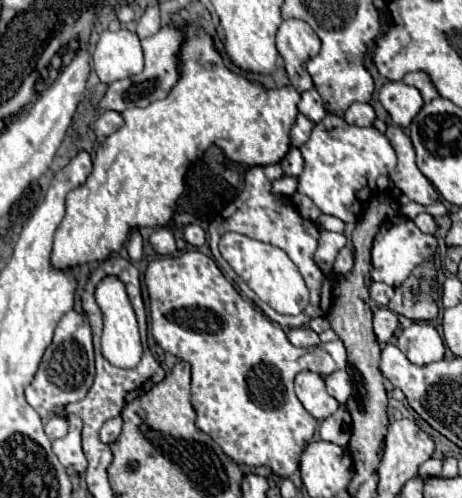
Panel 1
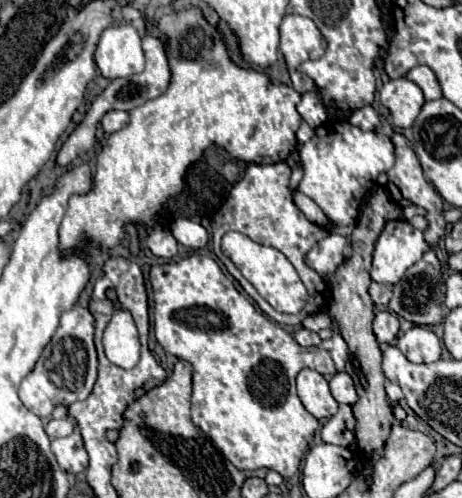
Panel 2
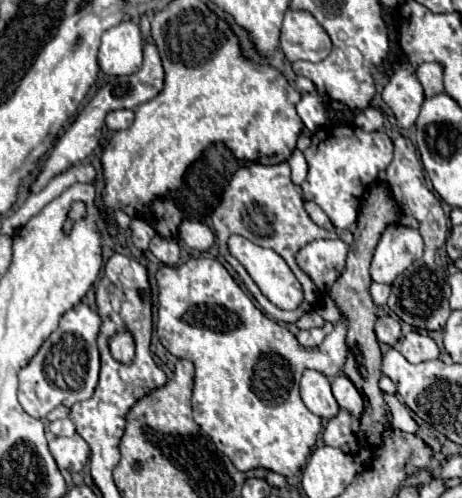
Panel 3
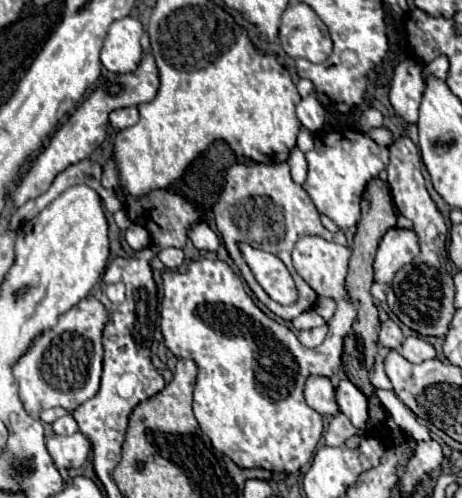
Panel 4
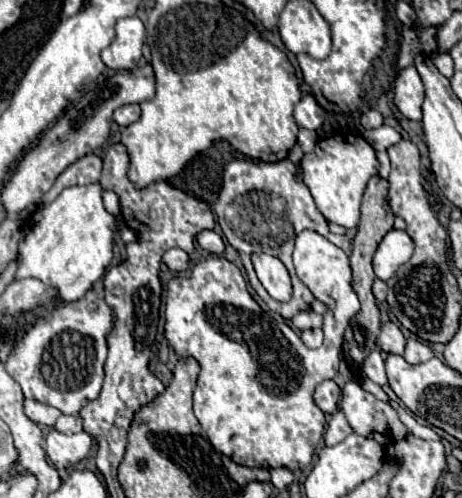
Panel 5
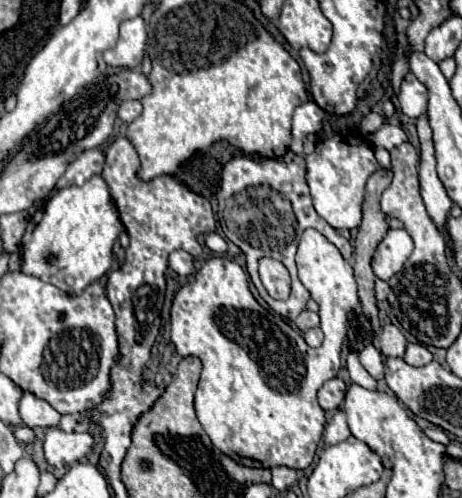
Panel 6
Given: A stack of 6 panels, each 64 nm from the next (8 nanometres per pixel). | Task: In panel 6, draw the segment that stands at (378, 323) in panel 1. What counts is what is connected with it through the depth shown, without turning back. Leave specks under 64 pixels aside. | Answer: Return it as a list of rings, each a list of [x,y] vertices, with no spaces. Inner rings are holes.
[[[386,324],[380,334],[380,350],[384,356],[404,356],[406,338],[394,324]]]

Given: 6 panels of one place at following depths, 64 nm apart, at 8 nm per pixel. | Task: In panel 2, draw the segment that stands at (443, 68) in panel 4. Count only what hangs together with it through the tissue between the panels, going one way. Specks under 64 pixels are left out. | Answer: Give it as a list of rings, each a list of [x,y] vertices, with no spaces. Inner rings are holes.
[[[428,66],[412,68],[412,70],[406,74],[406,78],[420,86],[420,90],[424,92],[424,98],[426,98],[426,100],[436,100],[436,98],[440,98],[440,96],[442,96],[440,84],[438,84],[438,80],[436,80],[434,72],[432,72]]]

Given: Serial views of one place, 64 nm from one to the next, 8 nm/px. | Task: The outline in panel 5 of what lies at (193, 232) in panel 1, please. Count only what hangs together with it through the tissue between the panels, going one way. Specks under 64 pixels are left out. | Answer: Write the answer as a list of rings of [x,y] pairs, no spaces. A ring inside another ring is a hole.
[[[202,230],[196,236],[196,242],[198,242],[200,248],[204,248],[208,252],[214,252],[214,254],[222,254],[224,252],[224,242],[214,230]]]

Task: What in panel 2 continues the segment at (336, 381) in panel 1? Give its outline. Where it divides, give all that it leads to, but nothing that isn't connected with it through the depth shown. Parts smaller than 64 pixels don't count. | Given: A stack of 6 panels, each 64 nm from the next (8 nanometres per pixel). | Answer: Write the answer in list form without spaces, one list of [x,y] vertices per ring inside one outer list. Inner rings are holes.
[[[338,372],[330,380],[330,392],[340,404],[354,404],[356,402],[356,390],[352,386],[352,378],[346,372]]]

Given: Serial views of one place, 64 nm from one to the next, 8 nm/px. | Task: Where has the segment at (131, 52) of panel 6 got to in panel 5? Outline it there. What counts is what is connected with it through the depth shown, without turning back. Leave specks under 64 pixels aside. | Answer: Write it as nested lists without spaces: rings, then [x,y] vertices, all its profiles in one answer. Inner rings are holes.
[[[138,16],[116,22],[116,38],[102,50],[102,62],[112,70],[132,70],[142,60],[144,24]]]

